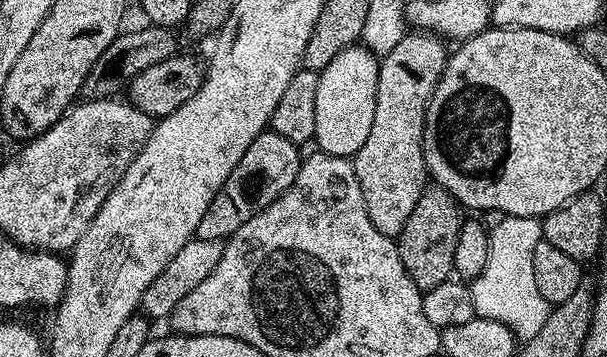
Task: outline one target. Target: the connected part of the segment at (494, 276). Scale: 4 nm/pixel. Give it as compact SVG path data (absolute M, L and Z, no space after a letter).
M507 215L492 225L487 249L487 263L476 279L472 280L474 312L482 319L499 321L512 329L518 340L535 337L547 322L551 304L543 301L535 285L535 245L543 241L541 219Z

